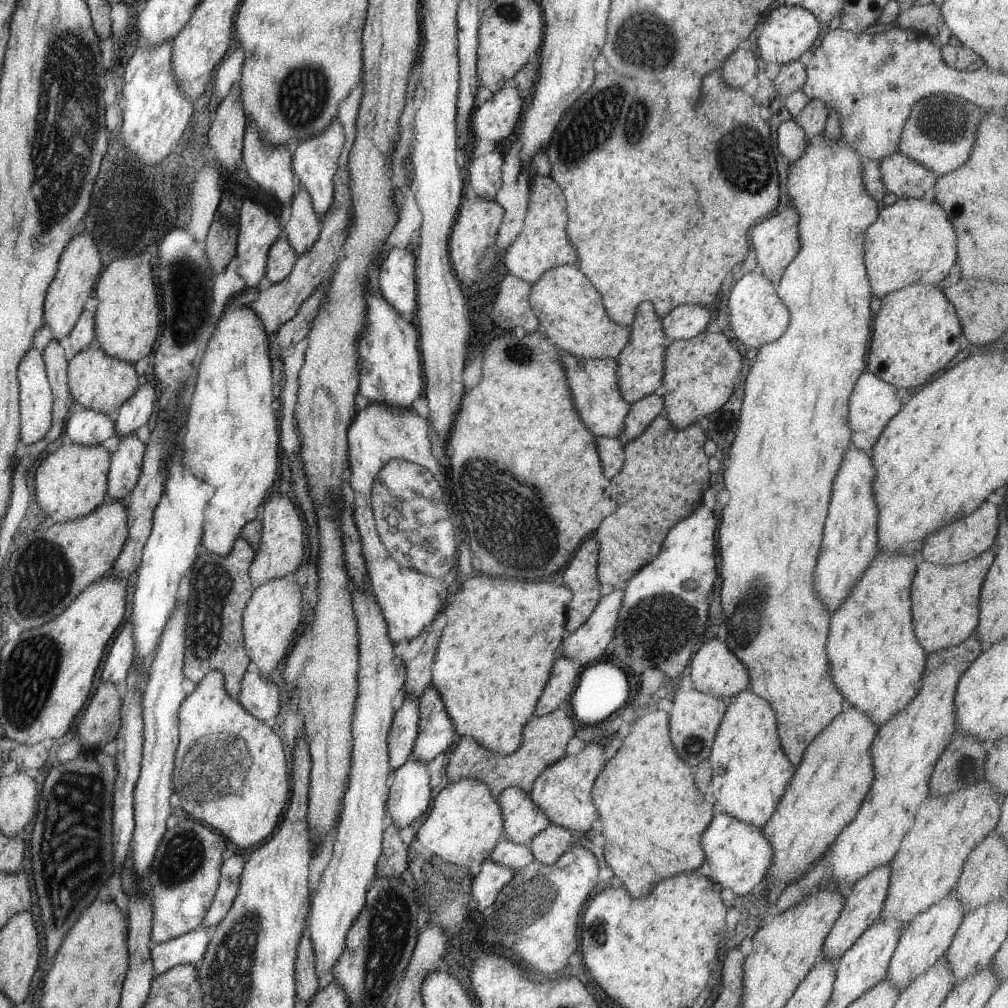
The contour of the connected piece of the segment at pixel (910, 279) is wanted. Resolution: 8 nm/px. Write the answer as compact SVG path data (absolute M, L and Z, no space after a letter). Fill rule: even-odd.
M899 198L893 205L886 205L879 212L878 220L865 230L864 236L867 277L871 291L880 299L912 283L936 286L949 275L950 268L957 262L957 234L954 225L936 202L928 204L921 199Z

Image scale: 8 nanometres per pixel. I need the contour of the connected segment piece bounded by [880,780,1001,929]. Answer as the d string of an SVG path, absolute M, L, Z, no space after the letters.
M984 780L940 798L928 795L920 806L914 826L889 864L890 882L880 913L882 919L894 919L899 929L906 928L918 914L955 890L968 855L997 827L1001 798Z

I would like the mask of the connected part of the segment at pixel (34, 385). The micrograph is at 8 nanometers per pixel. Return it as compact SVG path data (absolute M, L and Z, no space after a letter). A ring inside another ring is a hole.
M40 329L37 332L33 349L25 354L18 371L18 378L20 379L21 441L24 446L30 446L41 441L53 428L53 404L56 399L53 395L52 384L49 382L44 359L45 349L53 338L50 329Z

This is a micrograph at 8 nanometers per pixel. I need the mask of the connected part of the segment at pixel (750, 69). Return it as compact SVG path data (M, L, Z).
M737 48L721 66L722 80L732 88L741 89L754 76L759 76L758 62L752 51Z

